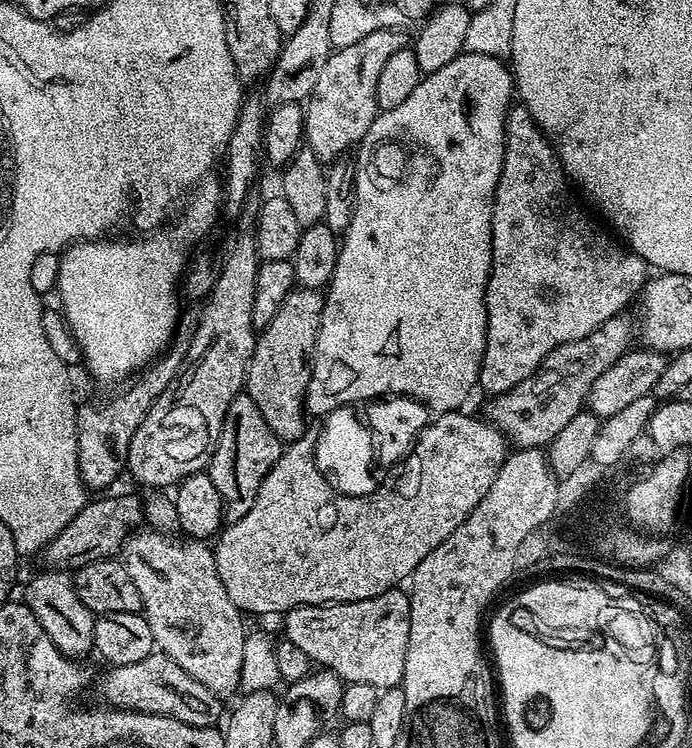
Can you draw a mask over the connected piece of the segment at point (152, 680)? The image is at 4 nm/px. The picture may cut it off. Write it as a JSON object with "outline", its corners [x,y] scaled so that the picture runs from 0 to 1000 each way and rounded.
{"outline":[[[230,869],[221,870],[220,876],[202,885],[162,890],[155,897],[158,898],[146,906],[145,916],[139,920],[152,943],[184,947],[186,952],[215,952],[220,957],[244,957],[257,965],[269,965],[288,973],[305,973],[319,967],[319,932],[298,922],[298,917],[292,917],[286,906],[275,906],[275,901],[269,901],[269,896],[257,890],[257,885]]]}

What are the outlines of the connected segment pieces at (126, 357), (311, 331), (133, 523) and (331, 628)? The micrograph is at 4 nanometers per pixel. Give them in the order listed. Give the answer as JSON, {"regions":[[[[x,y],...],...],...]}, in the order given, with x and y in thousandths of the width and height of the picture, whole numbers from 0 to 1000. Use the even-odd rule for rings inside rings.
{"regions":[[[[306,238],[285,246],[275,262],[277,269],[264,274],[266,295],[251,301],[244,310],[231,307],[215,314],[220,316],[215,321],[140,318],[100,326],[91,333],[85,344],[79,389],[87,390],[85,410],[116,465],[118,487],[127,491],[127,497],[136,507],[179,508],[185,501],[189,504],[198,495],[215,491],[249,459],[256,443],[254,426],[260,422],[262,397],[257,386],[275,352],[272,332],[282,333],[290,325],[288,321],[311,302],[312,287],[318,289],[321,283],[319,253],[319,247],[314,242],[311,246]]],[[[423,385],[421,393],[408,404],[402,420],[390,425],[390,436],[374,440],[370,461],[358,485],[358,499],[353,507],[353,516],[361,532],[367,532],[367,543],[384,559],[384,570],[396,575],[399,584],[408,591],[429,588],[439,579],[442,571],[442,536],[445,532],[445,512],[451,504],[448,477],[457,471],[457,453],[462,440],[462,421],[468,413],[470,392],[454,385]]],[[[156,663],[152,668],[123,672],[121,680],[71,725],[68,758],[75,762],[108,762],[137,749],[166,745],[186,717],[204,705],[208,675],[204,664]]],[[[582,785],[561,786],[540,799],[507,802],[499,807],[438,807],[409,820],[409,849],[451,881],[452,889],[490,904],[499,914],[529,912],[546,921],[582,916],[587,869],[592,858],[592,797]]]]}

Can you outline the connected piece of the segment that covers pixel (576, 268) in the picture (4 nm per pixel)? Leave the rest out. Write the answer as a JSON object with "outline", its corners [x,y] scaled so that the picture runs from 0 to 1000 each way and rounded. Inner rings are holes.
{"outline":[[[740,142],[734,147],[734,160],[728,164],[728,215],[725,233],[720,238],[720,254],[714,259],[714,281],[711,282],[711,364],[705,369],[705,440],[702,441],[702,463],[699,464],[699,485],[694,488],[692,517],[701,519],[705,527],[723,529],[734,524],[749,511],[766,505],[785,488],[786,480],[809,460],[829,457],[835,452],[847,452],[861,439],[867,439],[883,422],[900,418],[908,404],[921,394],[938,368],[938,354],[931,352],[928,344],[909,334],[900,325],[892,324],[877,309],[860,305],[847,290],[838,285],[838,278],[827,273],[827,262],[821,258],[824,242],[809,223],[809,214],[798,193],[786,183],[786,175],[769,160],[766,147],[754,142]]]}

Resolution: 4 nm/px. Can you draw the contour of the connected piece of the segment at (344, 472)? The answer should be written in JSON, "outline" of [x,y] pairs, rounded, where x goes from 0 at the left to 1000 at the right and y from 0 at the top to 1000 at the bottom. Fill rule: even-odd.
{"outline":[[[497,541],[471,555],[461,571],[455,615],[462,631],[474,638],[486,656],[500,663],[520,664],[545,656],[540,618],[545,619],[546,604],[536,574],[522,557],[519,561],[513,551],[507,541]]]}

